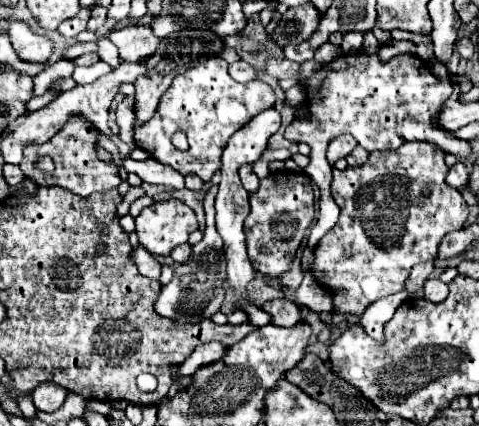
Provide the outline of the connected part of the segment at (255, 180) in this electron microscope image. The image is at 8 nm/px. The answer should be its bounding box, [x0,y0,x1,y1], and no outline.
[239,163,259,193]

